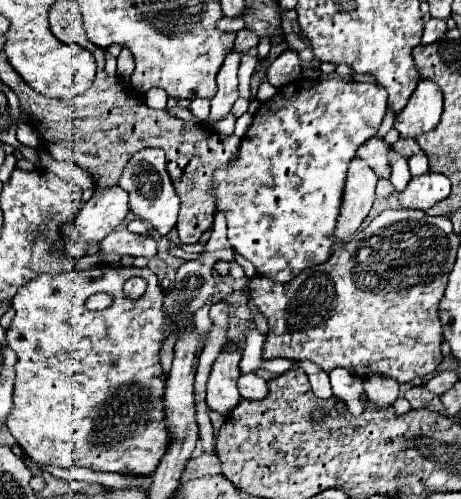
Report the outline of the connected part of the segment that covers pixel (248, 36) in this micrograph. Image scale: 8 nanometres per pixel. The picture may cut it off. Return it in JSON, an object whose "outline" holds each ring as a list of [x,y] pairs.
{"outline":[[[238,32],[238,38],[236,38],[236,48],[240,52],[246,52],[248,48],[256,46],[258,44],[258,36],[254,32]]]}

